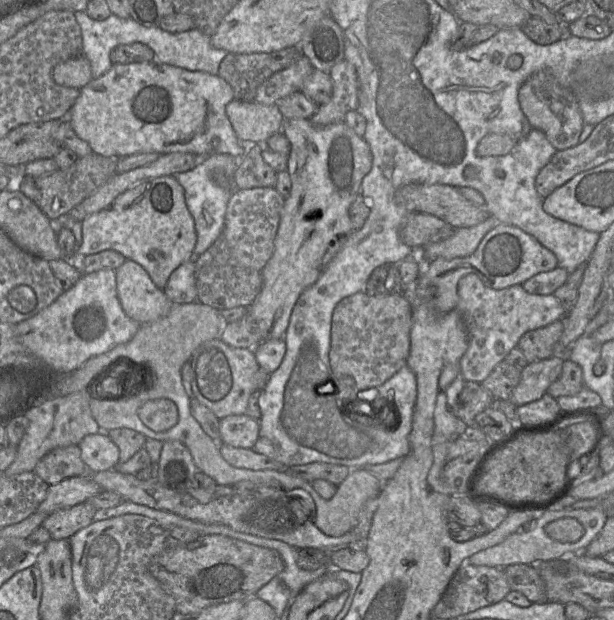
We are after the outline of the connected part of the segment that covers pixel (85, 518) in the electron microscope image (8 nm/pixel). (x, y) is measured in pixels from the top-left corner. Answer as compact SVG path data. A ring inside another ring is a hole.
M80 503L48 515L42 526L49 531L51 539L68 540L77 531L93 522L96 511L91 503Z

